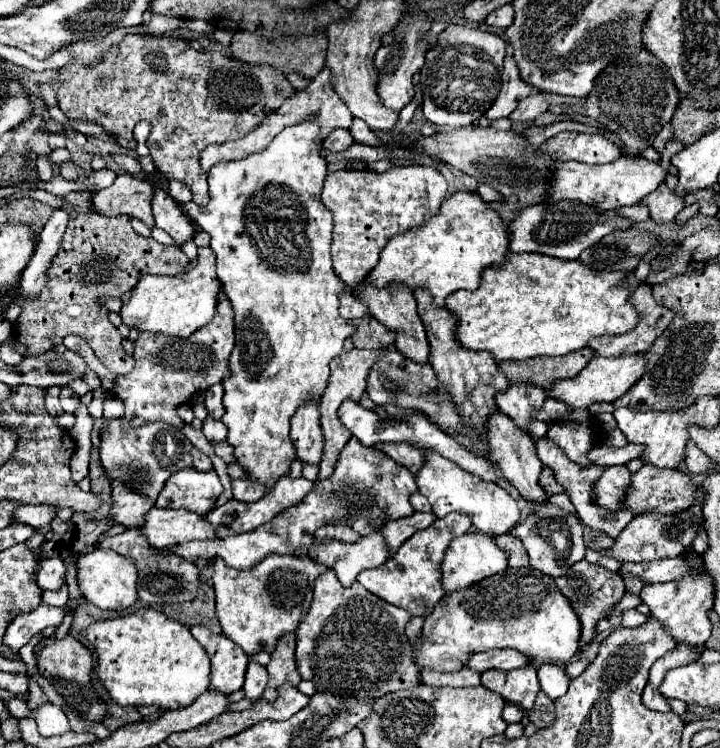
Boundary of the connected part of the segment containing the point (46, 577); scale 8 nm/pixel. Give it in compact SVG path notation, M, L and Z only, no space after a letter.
M47 558L39 562L37 584L41 590L59 590L65 578L65 564L61 558Z

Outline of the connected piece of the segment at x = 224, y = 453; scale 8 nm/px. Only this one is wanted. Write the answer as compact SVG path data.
M223 442L223 444L215 444L215 454L225 462L225 464L235 464L235 452L231 448L231 444Z

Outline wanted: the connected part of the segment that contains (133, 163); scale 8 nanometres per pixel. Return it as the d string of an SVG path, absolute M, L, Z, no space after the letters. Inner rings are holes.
M115 156L113 158L117 162L117 166L129 174L145 174L141 162L135 156Z

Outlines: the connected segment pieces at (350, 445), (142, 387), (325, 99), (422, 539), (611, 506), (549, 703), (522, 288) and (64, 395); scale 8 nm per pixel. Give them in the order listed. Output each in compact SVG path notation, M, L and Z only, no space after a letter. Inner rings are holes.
M353 436L347 442L347 446L343 448L343 452L339 456L339 464L335 466L335 474L331 478L317 480L315 488L299 504L279 512L273 520L259 526L257 530L247 532L247 534L227 536L227 538L175 544L175 546L155 550L155 552L171 552L171 554L181 556L191 562L197 562L199 558L205 558L205 560L223 558L227 566L245 570L271 552L295 554L295 550L297 550L297 552L305 554L307 546L313 540L315 530L321 528L323 524L343 522L343 524L351 524L351 528L355 532L363 534L367 530L369 522L375 516L381 516L383 512L387 512L389 520L411 516L415 510L409 504L409 496L415 490L417 490L415 476L405 466L395 464L395 460L391 460L385 452L381 452L377 448L363 448L363 444ZM287 542L291 542L291 546L287 546Z
M221 296L221 308L215 318L185 340L161 336L159 332L139 332L139 338L133 342L135 368L129 374L113 374L114 378L111 378L111 392L115 392L125 404L125 416L121 422L137 428L153 420L163 420L175 428L183 428L185 422L177 416L177 406L189 402L195 392L203 392L211 384L229 376L229 354L233 346L233 310L225 296Z
M325 66L315 78L309 80L309 84L307 84L305 90L297 90L291 98L287 98L287 100L281 104L281 108L269 112L269 114L265 116L265 120L263 120L253 132L249 132L247 136L243 136L243 138L239 138L239 140L231 140L231 142L225 142L225 144L211 144L207 150L203 150L201 168L207 172L213 164L217 164L217 162L221 162L221 160L239 160L241 156L247 156L247 154L253 154L253 152L261 152L261 150L265 150L265 148L269 146L269 142L275 138L275 134L281 132L285 126L293 126L293 124L303 122L303 120L309 120L309 118L319 120L319 126L323 128L323 138L325 138L331 130L335 130L335 128L339 128L339 126L343 126L343 128L349 128L349 126L351 126L353 116L351 116L345 100L339 98L339 94L335 92L335 88L333 88L333 84L331 84L331 70L329 70L327 66Z
M449 514L445 518L439 518L429 528L419 530L411 538L407 538L403 542L403 546L397 550L397 554L391 556L389 564L383 564L383 566L373 568L373 570L363 570L357 576L357 580L369 592L379 596L381 600L407 610L411 616L425 618L433 612L433 606L445 594L443 572L441 572L445 552L447 552L451 540L467 534L469 528L471 528L471 518L467 518L463 514Z
M609 466L605 468L601 480L595 484L595 494L599 506L607 510L621 510L623 498L627 494L627 488L631 486L631 472L625 466Z
M539 692L537 694L537 700L535 700L535 706L531 710L531 722L537 728L545 728L545 726L551 726L553 720L555 720L553 700L549 696L545 696L543 692Z
M509 252L505 264L487 268L483 274L483 284L475 292L459 290L447 296L445 306L459 318L455 332L459 344L471 350L487 350L499 362L525 360L533 356L565 356L585 348L591 338L631 332L641 320L639 312L629 302L637 286L639 282L633 272L593 270L579 264L579 260L559 260L543 254Z
M61 388L61 406L65 412L75 412L81 404L81 398L71 388Z

